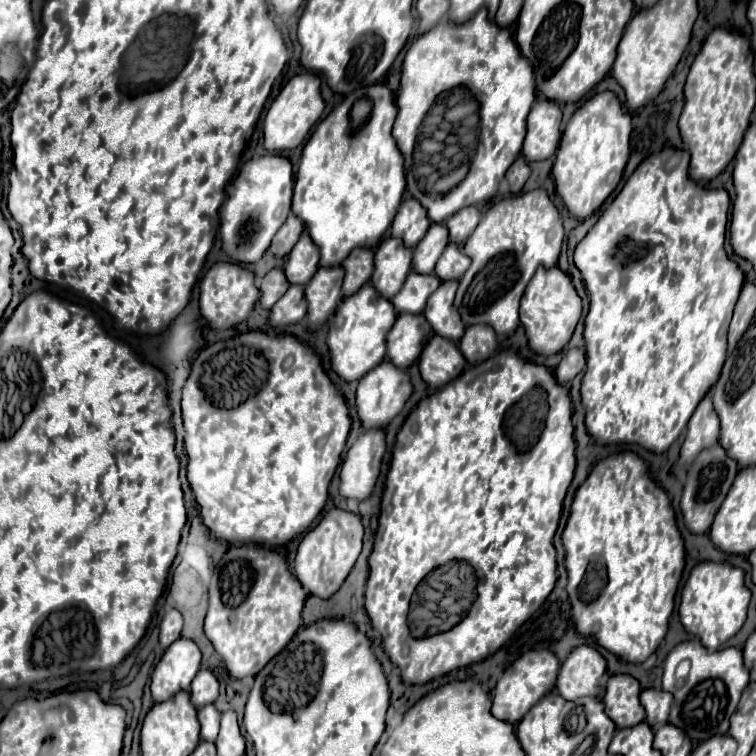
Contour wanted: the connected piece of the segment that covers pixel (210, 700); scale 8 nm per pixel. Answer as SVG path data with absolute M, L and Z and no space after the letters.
M200 670L200 676L196 676L196 680L192 682L192 704L196 708L204 708L208 704L214 704L214 700L218 698L218 680L214 678L214 674L210 670Z

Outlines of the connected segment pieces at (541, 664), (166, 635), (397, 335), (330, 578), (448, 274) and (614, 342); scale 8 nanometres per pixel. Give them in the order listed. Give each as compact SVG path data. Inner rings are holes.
M536 650L536 652L526 652L522 654L498 680L496 684L496 692L494 692L494 704L492 704L492 714L508 724L518 724L526 712L540 700L544 698L550 690L554 690L556 686L556 678L558 678L558 670L560 670L560 660L548 652L548 650Z
M178 610L166 612L160 624L160 646L166 650L172 642L176 642L182 634L182 614Z
M408 312L398 314L394 326L386 336L388 362L392 362L402 370L408 370L420 358L428 338L430 338L430 324L422 314L420 316L412 316Z
M340 508L322 512L318 526L314 526L302 538L296 560L294 560L294 576L298 578L302 588L310 596L318 596L324 600L330 598L342 586L358 554L362 552L362 536L364 536L364 526L360 522L360 516L340 510Z
M448 244L448 248L444 250L444 256L440 256L436 264L436 276L442 282L460 280L468 270L468 266L470 266L470 260L466 254L462 254L462 248L456 244Z
M664 148L658 154L652 154L646 158L636 172L630 176L622 192L616 196L616 200L606 208L596 222L596 226L586 234L586 238L576 246L574 252L574 264L580 268L584 286L590 294L590 310L584 322L584 340L586 340L586 372L582 378L582 404L586 410L586 428L588 434L600 442L632 442L640 444L650 452L662 454L666 452L678 436L686 430L690 416L694 414L700 400L706 396L706 392L716 384L720 378L724 358L726 358L726 344L728 344L728 326L744 284L744 274L738 268L734 260L728 258L728 252L724 248L726 242L726 226L728 226L728 208L730 208L730 196L726 190L712 190L702 188L694 180L690 180L686 170L686 154L684 150Z

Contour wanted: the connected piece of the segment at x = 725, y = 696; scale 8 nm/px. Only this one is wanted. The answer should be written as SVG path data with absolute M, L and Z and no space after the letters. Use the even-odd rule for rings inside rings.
M696 638L678 644L664 662L662 688L672 694L670 722L684 730L694 742L704 742L712 736L722 736L728 732L728 720L736 712L740 696L748 686L748 670L742 662L742 652L738 648L724 648L718 652L708 652ZM682 660L690 662L690 674L686 680L676 678L676 668Z

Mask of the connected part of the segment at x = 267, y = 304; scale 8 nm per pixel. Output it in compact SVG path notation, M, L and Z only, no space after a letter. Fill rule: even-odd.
M274 268L270 270L264 278L262 278L262 284L260 284L260 292L262 292L262 298L260 298L260 304L262 308L270 310L276 300L280 300L280 296L284 296L284 292L290 288L284 272L280 268Z

